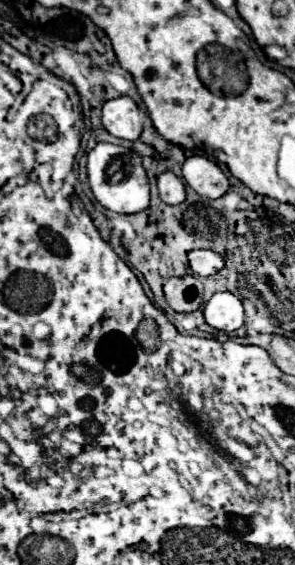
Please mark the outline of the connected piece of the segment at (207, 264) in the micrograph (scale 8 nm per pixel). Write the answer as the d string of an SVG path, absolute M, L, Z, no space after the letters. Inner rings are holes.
M192 250L188 252L188 262L194 276L212 276L224 268L222 256L212 250Z

